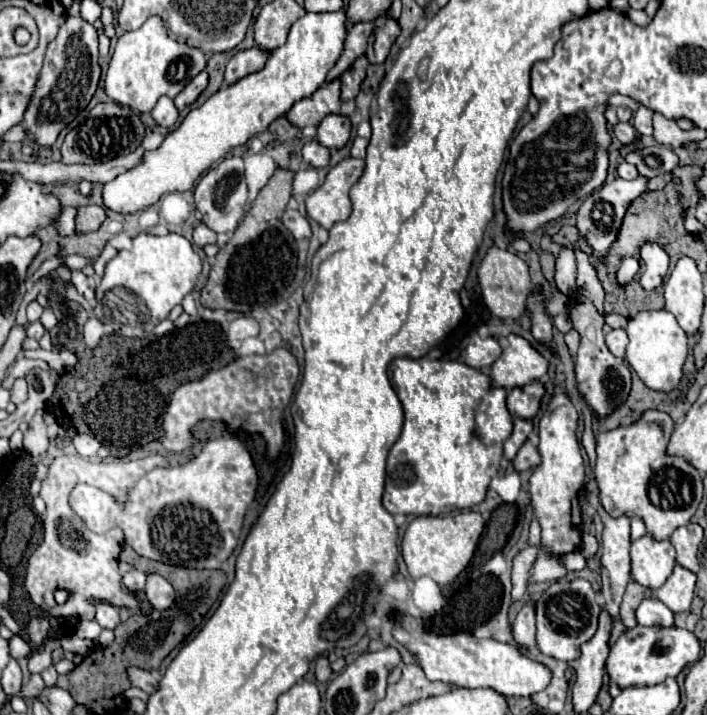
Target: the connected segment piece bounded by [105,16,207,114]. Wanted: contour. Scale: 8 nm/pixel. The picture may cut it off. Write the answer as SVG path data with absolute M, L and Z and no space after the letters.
M151 16L141 28L125 32L113 50L109 70L105 76L105 94L121 106L129 106L133 112L151 112L161 96L175 98L191 78L195 78L207 64L201 50L179 44L167 36L163 22Z

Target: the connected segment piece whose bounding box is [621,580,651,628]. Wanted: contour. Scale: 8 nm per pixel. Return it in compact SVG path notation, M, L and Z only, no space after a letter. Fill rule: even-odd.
M629 582L627 584L627 590L625 590L625 596L623 596L623 602L621 602L621 620L627 628L633 628L637 626L637 620L635 620L635 610L639 606L639 602L649 596L651 590L641 586L639 582Z

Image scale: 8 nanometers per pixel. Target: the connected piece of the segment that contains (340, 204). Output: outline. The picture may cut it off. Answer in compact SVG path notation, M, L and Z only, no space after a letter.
M345 158L333 166L323 186L307 196L307 214L327 230L335 222L347 220L351 214L349 190L363 174L363 168L365 160L361 158Z

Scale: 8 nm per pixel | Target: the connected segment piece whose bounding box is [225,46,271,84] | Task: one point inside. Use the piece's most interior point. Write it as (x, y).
(247, 61)

